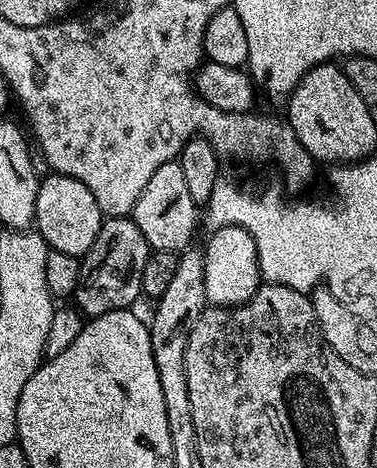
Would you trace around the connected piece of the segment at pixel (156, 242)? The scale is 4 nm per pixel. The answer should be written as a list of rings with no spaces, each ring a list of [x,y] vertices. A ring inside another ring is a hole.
[[[179,162],[163,164],[154,170],[150,182],[146,182],[146,190],[138,198],[132,208],[130,219],[142,230],[142,238],[146,238],[152,252],[184,251],[193,243],[192,235],[196,232],[196,212],[198,205],[190,198],[190,190],[186,186],[186,178],[182,175]]]

